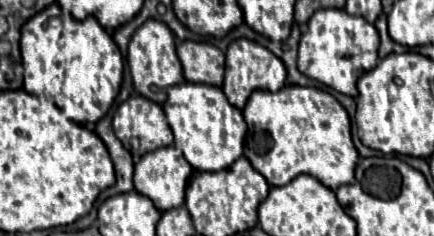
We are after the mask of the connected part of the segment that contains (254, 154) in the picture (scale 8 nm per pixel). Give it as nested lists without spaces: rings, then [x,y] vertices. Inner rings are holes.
[[[283,86],[277,92],[255,90],[245,108],[245,156],[271,186],[285,186],[299,174],[311,174],[327,188],[353,184],[359,154],[351,138],[347,110],[325,90],[315,86]]]

